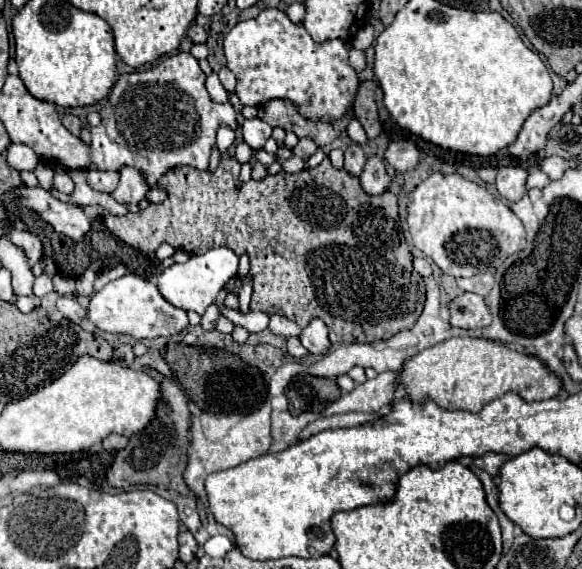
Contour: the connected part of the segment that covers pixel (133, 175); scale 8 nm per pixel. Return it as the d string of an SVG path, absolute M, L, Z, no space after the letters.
M123 167L121 181L119 187L113 191L113 197L119 203L139 203L141 199L145 199L149 187L151 185L141 171L137 171L135 167Z

